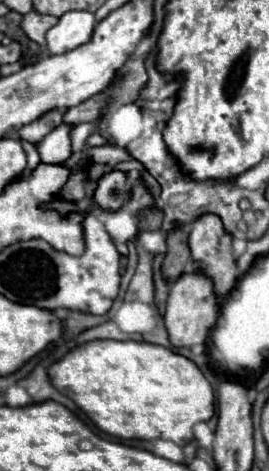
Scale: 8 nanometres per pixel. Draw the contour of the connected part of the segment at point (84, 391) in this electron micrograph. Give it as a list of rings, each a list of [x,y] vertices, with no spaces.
[[[95,340],[71,350],[61,362],[49,368],[53,386],[69,396],[99,430],[123,438],[123,440],[171,440],[177,446],[187,446],[193,436],[193,426],[197,422],[207,422],[215,414],[215,396],[209,380],[203,376],[199,366],[171,352],[169,348],[151,342],[117,342],[117,340]]]

